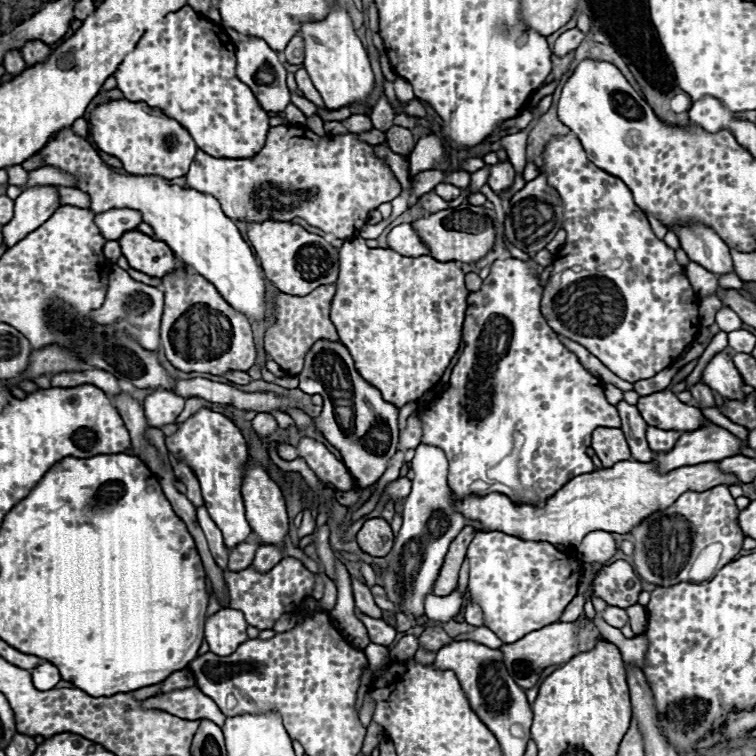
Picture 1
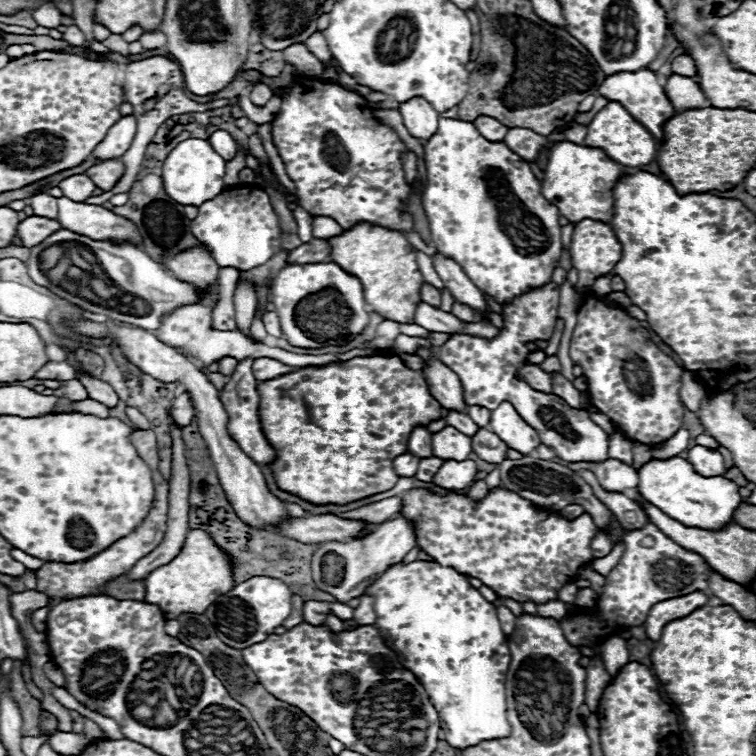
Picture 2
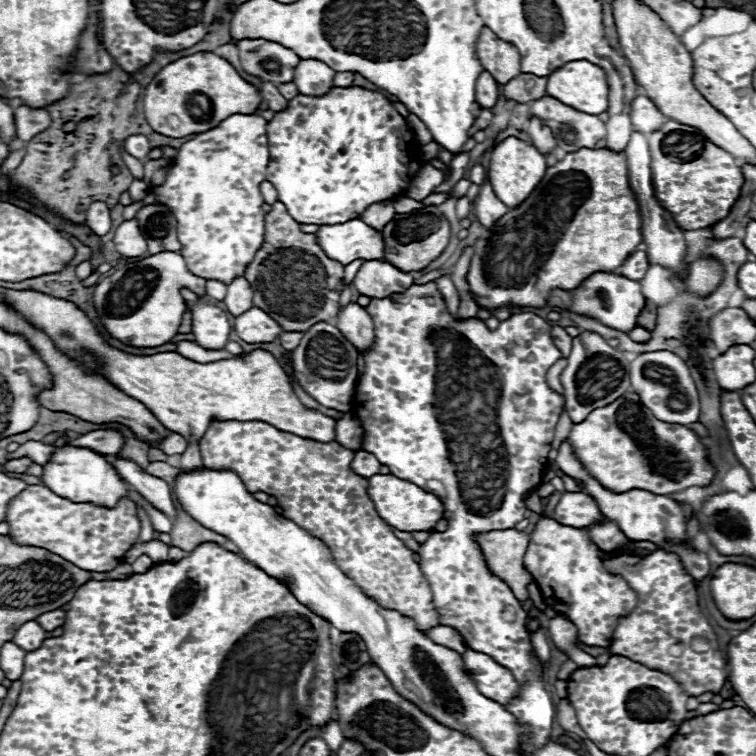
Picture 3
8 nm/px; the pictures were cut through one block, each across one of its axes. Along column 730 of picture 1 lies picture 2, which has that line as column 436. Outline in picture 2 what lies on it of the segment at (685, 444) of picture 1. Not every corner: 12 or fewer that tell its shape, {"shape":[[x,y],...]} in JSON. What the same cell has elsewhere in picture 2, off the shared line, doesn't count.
{"shape":[[452,426],[432,434],[432,454],[468,458],[470,436]]}

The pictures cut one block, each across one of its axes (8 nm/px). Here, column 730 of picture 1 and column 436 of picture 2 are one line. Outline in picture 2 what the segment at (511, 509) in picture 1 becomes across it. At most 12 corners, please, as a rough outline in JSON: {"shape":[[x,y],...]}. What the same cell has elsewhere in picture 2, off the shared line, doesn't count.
{"shape":[[446,460],[432,482],[460,490],[474,480],[474,460]]}

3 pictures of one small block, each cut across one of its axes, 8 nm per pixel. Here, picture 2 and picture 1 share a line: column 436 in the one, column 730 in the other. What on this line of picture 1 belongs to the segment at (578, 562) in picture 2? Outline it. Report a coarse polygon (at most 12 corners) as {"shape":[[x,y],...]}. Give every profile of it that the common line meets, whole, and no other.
{"shape":[[728,486],[688,490],[630,530],[634,572],[688,582],[700,552],[742,550]]}

